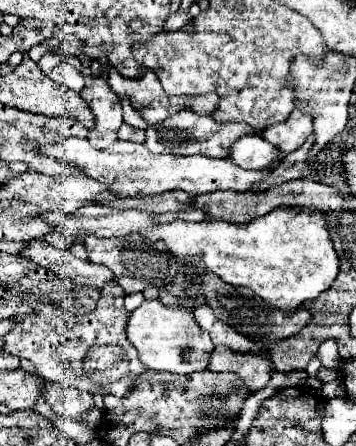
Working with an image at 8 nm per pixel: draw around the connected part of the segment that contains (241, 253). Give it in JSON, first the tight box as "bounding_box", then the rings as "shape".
{"bounding_box":[41,203,339,313],"shape":[[[93,203],[74,213],[49,211],[41,217],[53,226],[54,231],[69,232],[73,236],[77,236],[77,231],[101,239],[139,233],[149,241],[161,239],[173,255],[185,259],[189,265],[205,267],[229,285],[249,287],[265,303],[285,313],[299,309],[307,299],[311,301],[319,297],[319,293],[331,287],[339,273],[339,257],[333,249],[329,231],[325,229],[325,217],[315,207],[277,207],[275,211],[245,225],[233,225],[221,219],[153,225],[153,215],[147,211],[117,211]]]}

